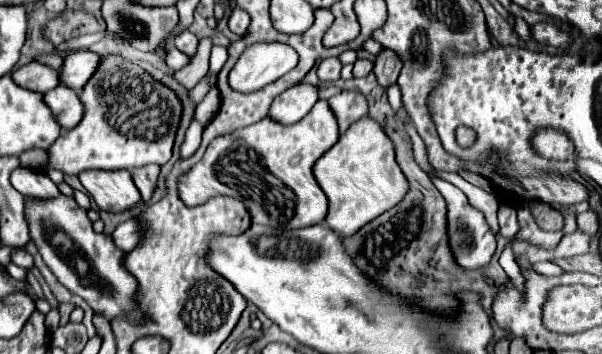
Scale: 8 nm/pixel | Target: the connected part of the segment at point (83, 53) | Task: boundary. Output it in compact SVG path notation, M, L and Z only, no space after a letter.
M77 50L77 52L69 52L63 68L61 68L61 82L77 92L83 90L83 86L91 80L91 76L95 74L97 66L101 62L101 56L91 52L91 50Z

